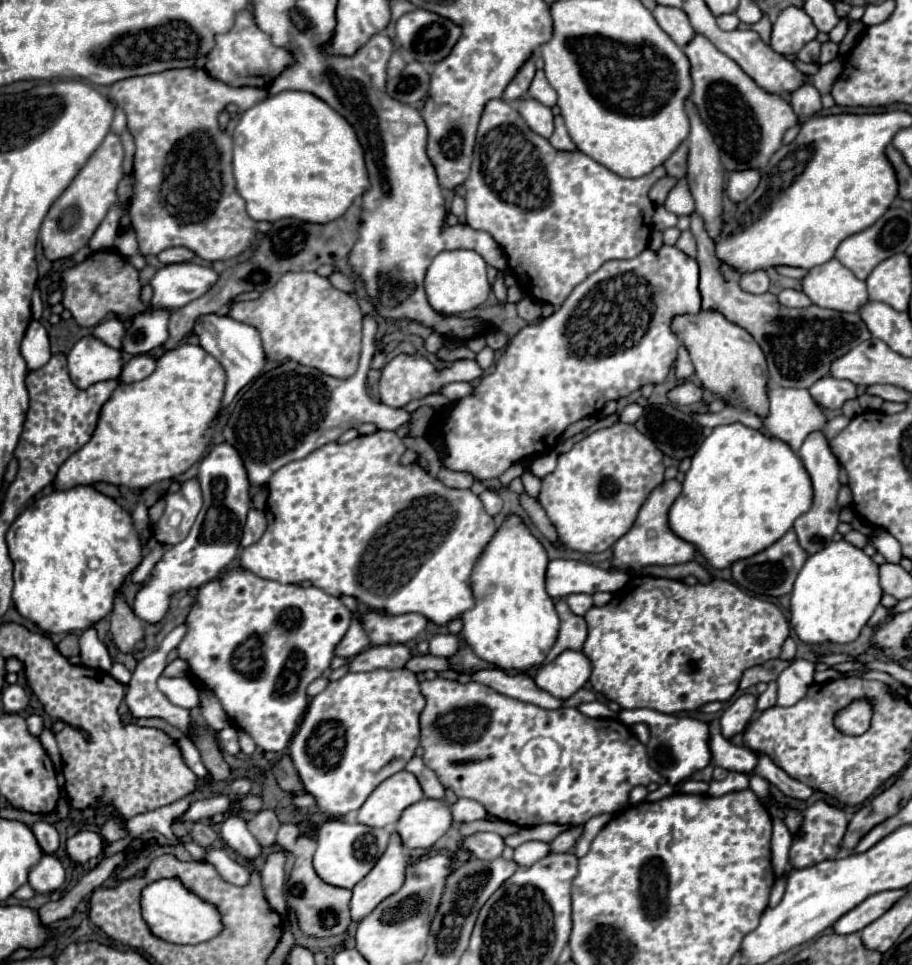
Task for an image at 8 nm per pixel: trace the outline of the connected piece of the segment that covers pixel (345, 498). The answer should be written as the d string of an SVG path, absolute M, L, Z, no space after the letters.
M377 430L375 434L369 434L369 436L357 436L355 440L347 442L347 444L329 442L327 446L321 446L319 450L311 452L307 458L303 458L299 462L289 462L287 466L279 468L269 480L271 492L269 492L269 500L267 500L267 510L265 510L269 526L259 542L255 542L253 546L243 550L241 566L261 578L275 580L281 584L297 584L297 582L309 580L309 582L313 582L313 586L323 588L327 594L333 594L333 596L349 594L349 596L355 596L359 602L367 604L369 608L387 612L387 614L417 612L435 624L447 624L447 622L459 618L463 612L467 612L471 606L475 606L473 594L469 588L471 570L473 570L473 564L479 558L483 546L495 534L497 526L493 522L493 516L489 516L485 512L479 496L475 496L471 490L453 490L453 488L443 486L439 480L431 478L419 464L399 466L401 452L405 452L405 444L399 440L399 436L395 432Z

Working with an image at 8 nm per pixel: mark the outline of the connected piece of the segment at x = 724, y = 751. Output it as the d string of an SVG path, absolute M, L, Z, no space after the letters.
M711 722L709 746L713 754L713 764L717 766L723 766L735 772L745 772L745 774L757 766L757 754L747 748L733 746L729 740L725 740L719 732L719 722Z

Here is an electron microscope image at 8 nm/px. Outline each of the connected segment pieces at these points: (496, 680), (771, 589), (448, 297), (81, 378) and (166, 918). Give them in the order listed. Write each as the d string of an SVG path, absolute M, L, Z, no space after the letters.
M479 670L475 674L471 674L471 678L475 682L481 682L493 690L497 690L499 694L505 694L509 698L517 698L517 700L523 700L523 702L531 702L535 706L541 706L541 708L559 708L563 700L539 690L533 682L533 678L529 676L507 676L505 672L501 670Z
M789 530L781 540L777 540L775 544L771 544L767 550L739 560L731 566L733 572L733 580L739 588L751 592L751 594L759 594L759 596L783 596L789 594L793 590L793 582L799 574L799 570L803 568L803 562L807 560L807 554L801 550L797 536L793 530Z
M451 250L437 254L425 276L425 292L429 304L439 314L461 314L473 310L487 300L489 290L491 286L487 280L487 264L473 250Z
M95 336L81 338L67 354L69 376L77 388L89 388L95 382L119 378L123 370L121 352L99 342Z
M159 878L149 882L141 890L141 916L147 922L155 938L173 942L173 944L199 944L209 942L215 934L221 934L223 920L219 908L213 902L199 898L191 892L179 878Z

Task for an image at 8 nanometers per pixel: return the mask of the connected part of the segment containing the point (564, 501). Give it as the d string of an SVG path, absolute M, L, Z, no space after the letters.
M613 424L609 428L597 430L577 442L571 452L561 454L555 472L541 480L539 502L547 512L549 520L557 528L561 542L575 552L605 552L611 548L635 522L637 512L649 492L663 482L665 466L663 454L645 434L639 434L635 426Z

